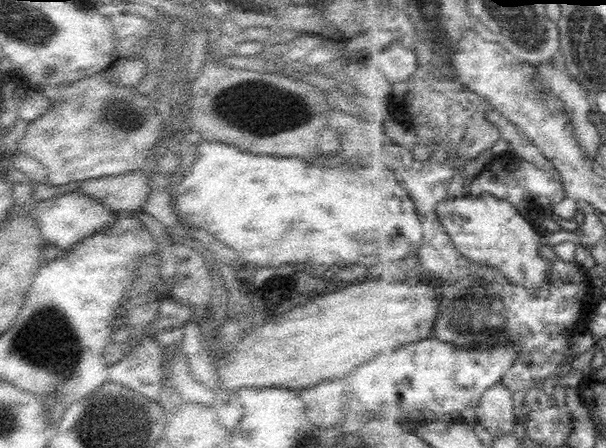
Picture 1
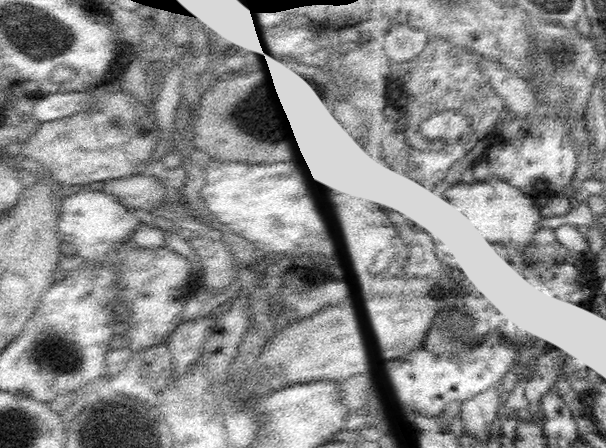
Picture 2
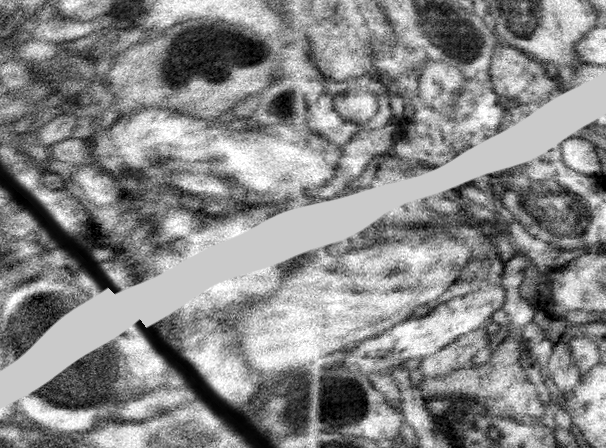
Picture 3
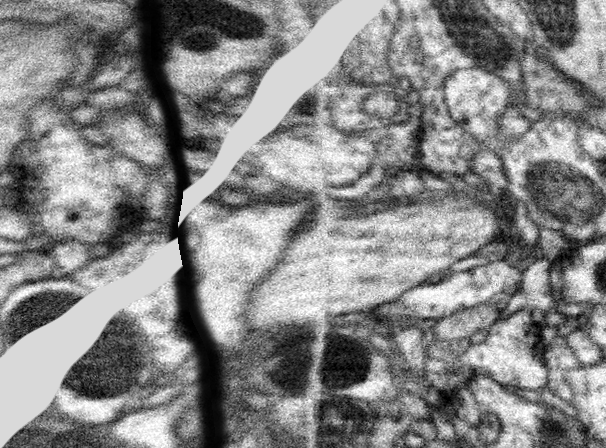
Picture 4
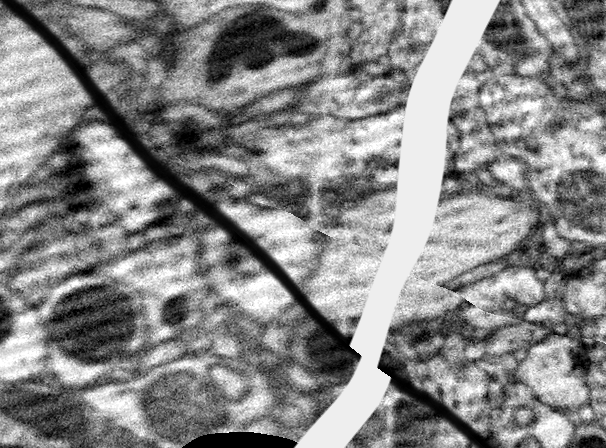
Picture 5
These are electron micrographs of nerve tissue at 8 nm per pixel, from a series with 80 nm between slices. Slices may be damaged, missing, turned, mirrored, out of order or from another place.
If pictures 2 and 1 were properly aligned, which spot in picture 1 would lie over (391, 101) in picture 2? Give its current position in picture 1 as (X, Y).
(390, 116)

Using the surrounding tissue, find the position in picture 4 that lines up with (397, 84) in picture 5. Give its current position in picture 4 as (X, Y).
(397, 93)

